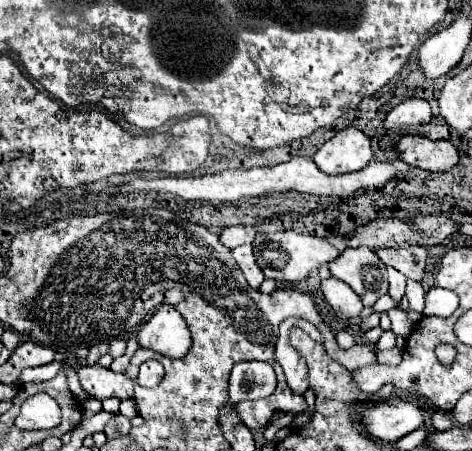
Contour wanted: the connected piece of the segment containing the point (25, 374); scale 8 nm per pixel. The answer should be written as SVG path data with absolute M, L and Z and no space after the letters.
M53 361L45 367L27 367L21 371L19 381L21 383L39 383L39 381L49 381L57 375L57 371L61 369L61 361Z

